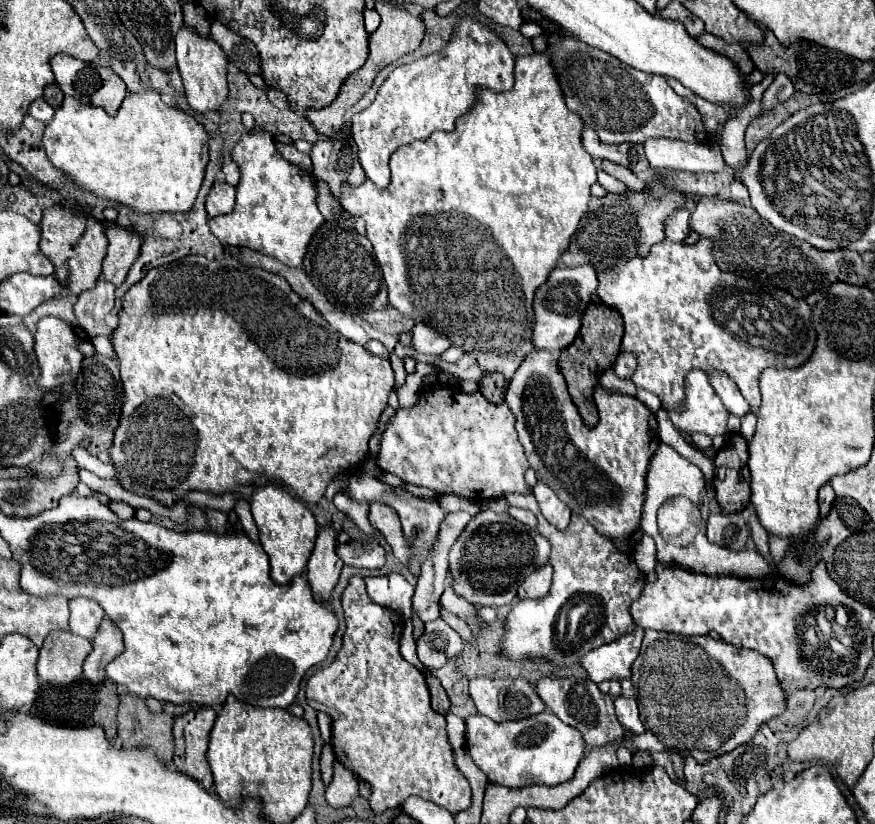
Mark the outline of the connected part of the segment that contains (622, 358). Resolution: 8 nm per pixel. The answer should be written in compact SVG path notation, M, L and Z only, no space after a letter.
M622 350L612 368L620 378L630 378L634 374L634 370L636 370L636 356L632 356L632 352Z

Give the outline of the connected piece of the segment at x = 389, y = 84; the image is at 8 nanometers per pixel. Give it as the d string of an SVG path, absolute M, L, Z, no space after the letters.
M464 14L456 20L448 44L434 54L422 56L410 64L402 64L380 86L376 100L364 112L352 118L352 140L358 146L358 160L366 176L380 188L390 182L388 160L398 146L426 140L432 132L452 132L456 118L466 114L476 102L476 88L490 88L506 92L514 86L514 56L506 42L478 22Z

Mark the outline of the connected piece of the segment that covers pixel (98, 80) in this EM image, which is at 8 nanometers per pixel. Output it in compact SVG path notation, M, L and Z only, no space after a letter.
M68 54L52 56L50 68L54 72L54 78L56 78L60 90L66 96L76 96L82 104L100 106L110 114L118 112L118 108L126 96L126 84L120 80L120 76L116 76L116 72L112 72L112 68L104 68L96 62L84 62L84 60L78 60L74 56L68 56Z

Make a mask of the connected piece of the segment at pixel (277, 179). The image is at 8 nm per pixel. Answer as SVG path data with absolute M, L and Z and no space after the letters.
M266 130L246 132L240 138L240 142L234 144L234 148L232 148L232 160L240 168L240 182L236 186L236 206L234 206L234 210L230 214L208 218L208 226L210 226L212 234L224 246L248 246L248 248L258 250L262 254L274 256L274 258L278 258L280 262L284 262L288 266L300 268L302 266L302 258L304 258L304 254L308 250L308 244L310 244L312 236L326 222L324 216L320 214L318 206L316 206L318 190L316 190L314 178L310 176L310 172L302 170L300 166L290 164L276 150L276 140Z

